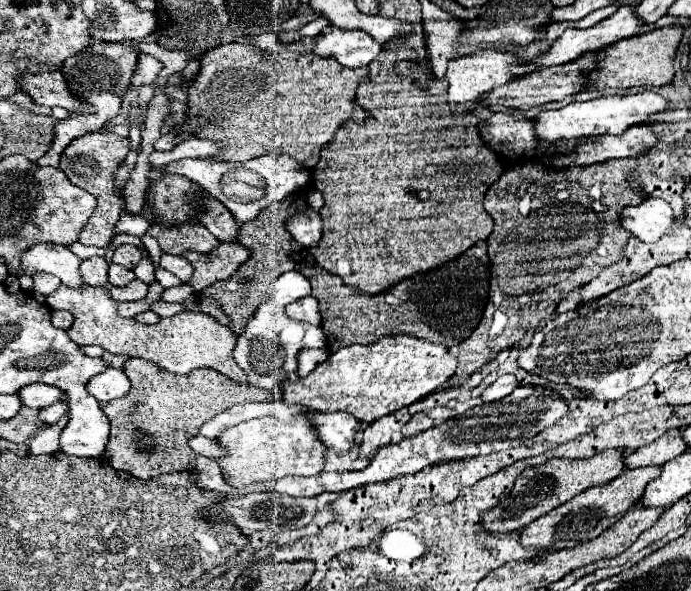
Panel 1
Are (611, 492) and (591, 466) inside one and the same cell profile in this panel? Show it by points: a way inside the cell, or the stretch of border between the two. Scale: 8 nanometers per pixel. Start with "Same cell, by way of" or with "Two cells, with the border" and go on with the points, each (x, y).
Two cells, with the border (533, 521), (543, 517), (552, 509), (567, 503), (578, 493), (582, 493), (582, 491), (586, 491), (590, 487), (613, 481), (625, 471), (625, 468)

